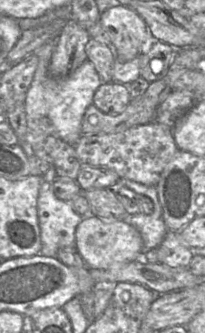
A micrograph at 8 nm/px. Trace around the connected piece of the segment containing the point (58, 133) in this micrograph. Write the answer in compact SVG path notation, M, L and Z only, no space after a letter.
M47 42L33 51L38 56L38 66L24 102L27 118L25 142L29 143L30 147L47 136L53 136L70 145L75 145L82 135L83 115L86 109L93 104L94 93L103 83L89 60L86 60L65 77L55 78L51 76L48 66L53 47L54 42Z

